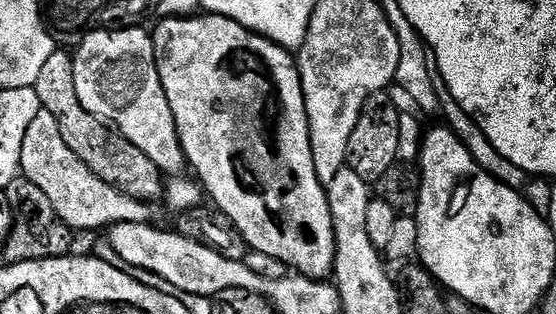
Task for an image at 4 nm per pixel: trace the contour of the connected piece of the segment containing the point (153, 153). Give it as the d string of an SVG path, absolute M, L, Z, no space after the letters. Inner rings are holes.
M105 27L83 34L84 42L74 49L72 58L78 99L90 115L113 126L117 133L130 139L138 151L146 151L161 174L183 174L184 152L174 123L174 111L170 111L166 91L162 91L152 33L124 28L128 27Z

